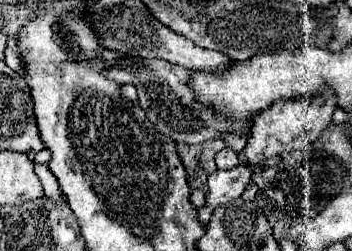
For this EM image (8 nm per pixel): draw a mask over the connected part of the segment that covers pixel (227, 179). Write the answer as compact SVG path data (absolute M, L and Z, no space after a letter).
M238 165L228 171L214 171L208 177L206 201L200 209L196 209L198 221L206 225L212 217L212 211L220 205L238 199L250 181L252 181L252 169L246 169L246 165Z

